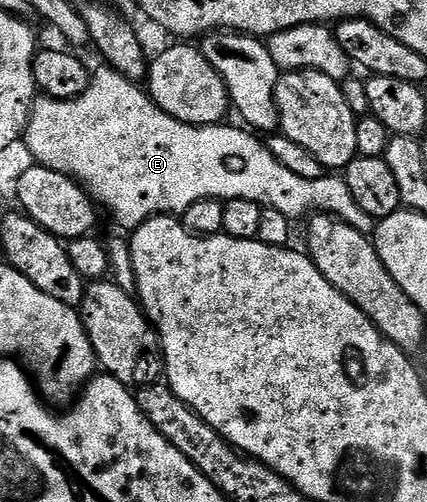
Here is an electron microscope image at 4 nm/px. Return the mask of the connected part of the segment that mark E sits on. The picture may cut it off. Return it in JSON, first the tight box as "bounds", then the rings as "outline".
{"bounds":[22,66,378,237],"outline":[[[100,66],[97,72],[95,69],[91,73],[88,88],[78,98],[37,99],[22,140],[28,143],[28,152],[39,167],[75,177],[84,185],[93,201],[103,211],[105,208],[127,230],[139,228],[152,216],[182,214],[194,206],[194,202],[246,198],[261,208],[278,210],[292,222],[296,222],[299,216],[308,218],[313,213],[327,214],[341,220],[346,226],[354,226],[354,230],[366,237],[375,233],[378,221],[366,214],[362,206],[358,206],[343,175],[325,174],[313,180],[298,178],[298,174],[286,170],[286,166],[282,166],[282,162],[268,152],[268,145],[263,139],[244,140],[243,127],[224,127],[223,123],[219,123],[208,128],[195,128],[192,124],[178,122],[161,110],[137,81],[118,74],[118,70]]]}

